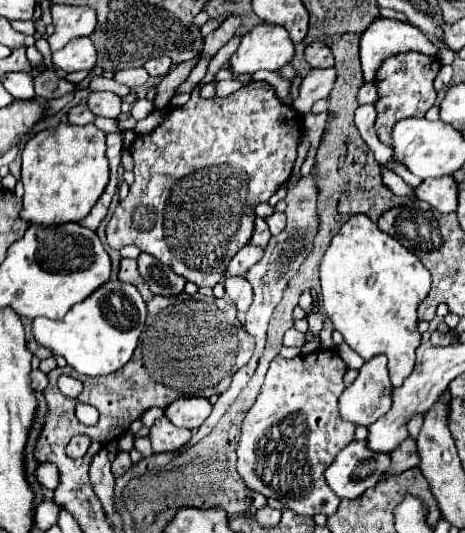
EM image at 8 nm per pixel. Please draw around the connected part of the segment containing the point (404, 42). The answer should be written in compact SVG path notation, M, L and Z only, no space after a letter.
M376 18L368 30L360 36L360 64L366 80L374 80L374 74L382 60L400 52L420 52L436 56L438 48L418 28L408 22Z

